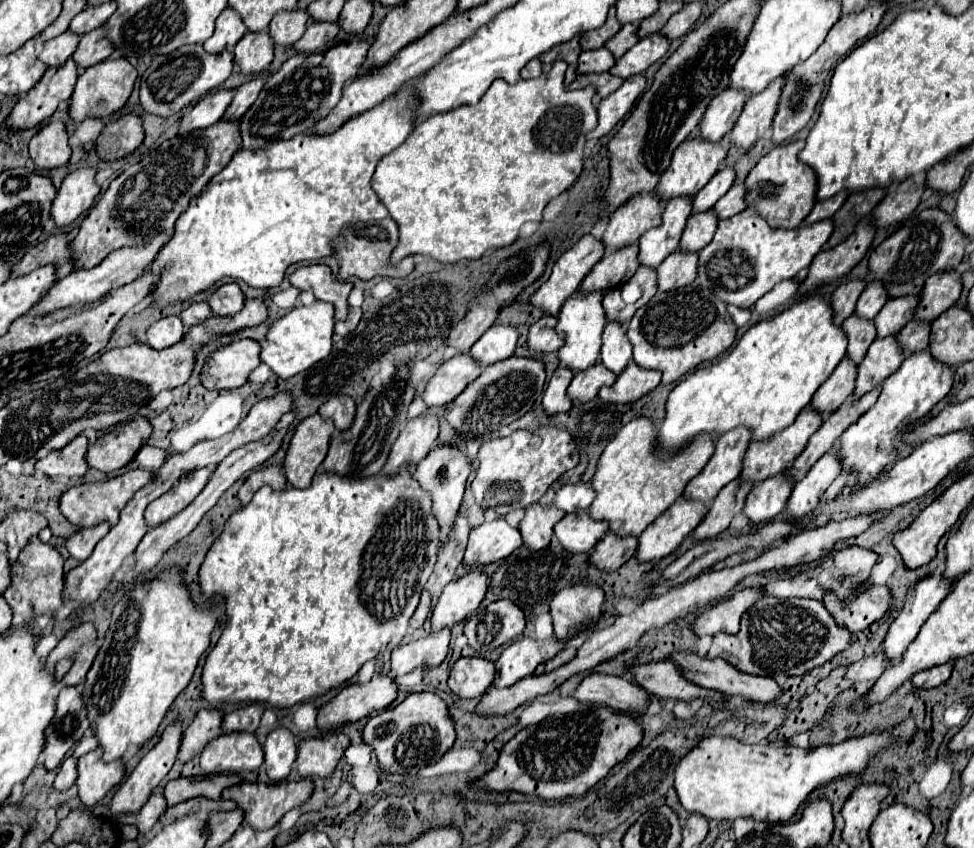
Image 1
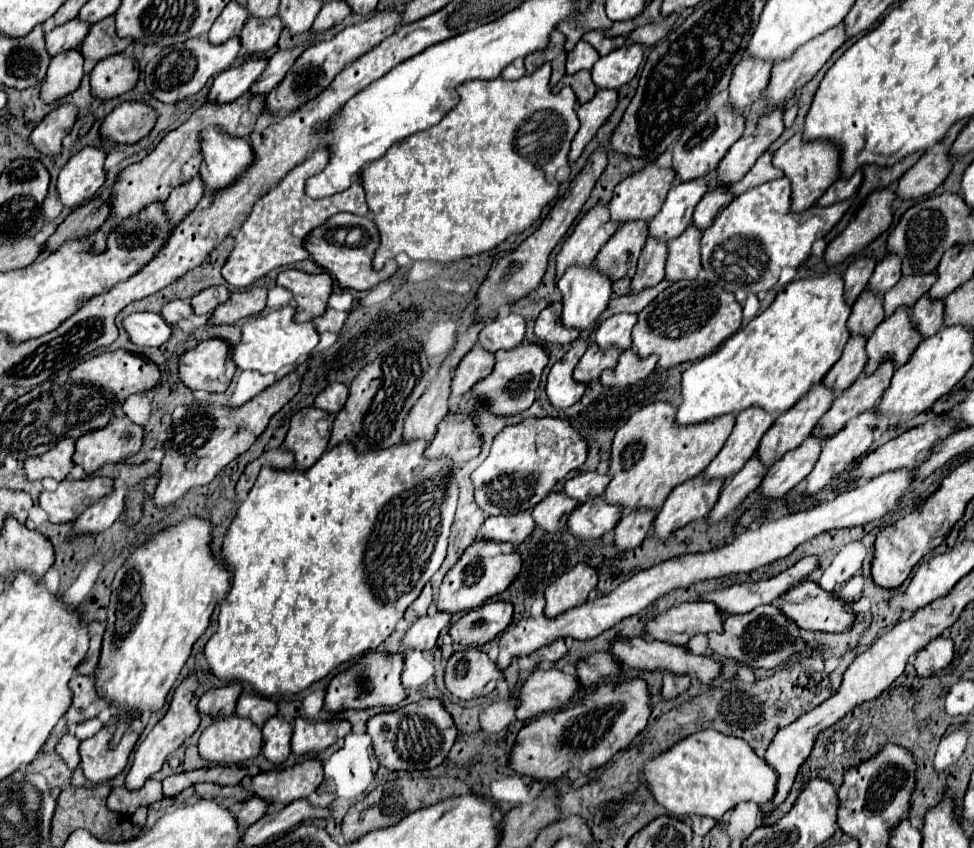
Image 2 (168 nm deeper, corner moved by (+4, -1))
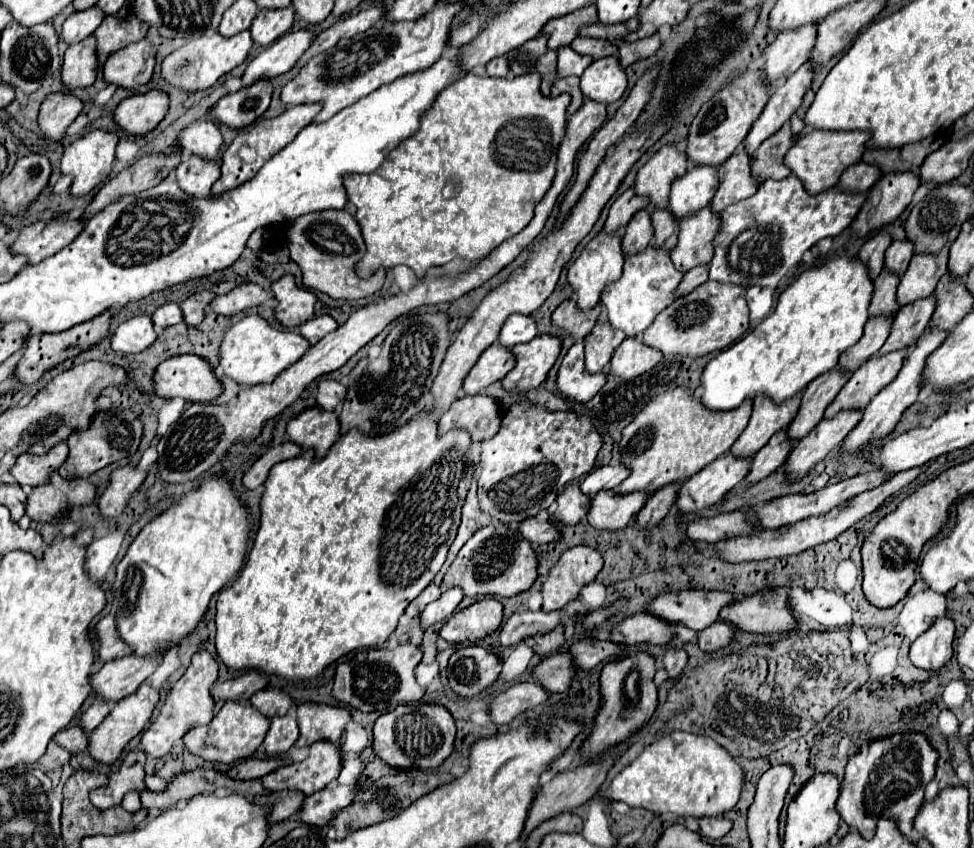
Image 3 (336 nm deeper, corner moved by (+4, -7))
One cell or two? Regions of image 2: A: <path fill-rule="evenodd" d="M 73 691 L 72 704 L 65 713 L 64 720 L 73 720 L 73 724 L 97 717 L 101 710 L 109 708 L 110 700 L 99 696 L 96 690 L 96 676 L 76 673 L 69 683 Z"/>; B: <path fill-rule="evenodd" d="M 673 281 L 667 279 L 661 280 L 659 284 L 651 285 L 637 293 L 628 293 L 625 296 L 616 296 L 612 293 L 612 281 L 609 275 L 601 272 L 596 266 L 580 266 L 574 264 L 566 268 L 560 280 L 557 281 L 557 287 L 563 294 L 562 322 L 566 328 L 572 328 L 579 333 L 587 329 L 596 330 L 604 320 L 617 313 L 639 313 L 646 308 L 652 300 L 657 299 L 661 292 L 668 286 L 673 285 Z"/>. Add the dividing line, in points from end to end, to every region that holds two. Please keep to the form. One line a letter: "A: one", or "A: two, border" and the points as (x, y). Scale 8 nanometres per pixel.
A: one
B: two, border (613, 294), (604, 310), (597, 317), (596, 322), (598, 324)

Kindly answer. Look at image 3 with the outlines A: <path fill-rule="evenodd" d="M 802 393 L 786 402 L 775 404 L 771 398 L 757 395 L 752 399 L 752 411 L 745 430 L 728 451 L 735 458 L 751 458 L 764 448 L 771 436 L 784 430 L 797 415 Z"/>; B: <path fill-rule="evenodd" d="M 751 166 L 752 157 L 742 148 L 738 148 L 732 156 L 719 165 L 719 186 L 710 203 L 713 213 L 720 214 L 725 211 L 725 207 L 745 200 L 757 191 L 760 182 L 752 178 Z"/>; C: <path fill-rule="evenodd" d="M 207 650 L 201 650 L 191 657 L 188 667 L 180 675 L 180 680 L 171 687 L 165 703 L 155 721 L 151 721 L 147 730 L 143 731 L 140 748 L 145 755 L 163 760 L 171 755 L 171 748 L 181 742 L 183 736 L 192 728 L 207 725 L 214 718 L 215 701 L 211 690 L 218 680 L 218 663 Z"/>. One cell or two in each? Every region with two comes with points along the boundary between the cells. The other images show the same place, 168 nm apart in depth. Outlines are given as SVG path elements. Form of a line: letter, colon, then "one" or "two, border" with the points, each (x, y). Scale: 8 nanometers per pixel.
A: one
B: one
C: one

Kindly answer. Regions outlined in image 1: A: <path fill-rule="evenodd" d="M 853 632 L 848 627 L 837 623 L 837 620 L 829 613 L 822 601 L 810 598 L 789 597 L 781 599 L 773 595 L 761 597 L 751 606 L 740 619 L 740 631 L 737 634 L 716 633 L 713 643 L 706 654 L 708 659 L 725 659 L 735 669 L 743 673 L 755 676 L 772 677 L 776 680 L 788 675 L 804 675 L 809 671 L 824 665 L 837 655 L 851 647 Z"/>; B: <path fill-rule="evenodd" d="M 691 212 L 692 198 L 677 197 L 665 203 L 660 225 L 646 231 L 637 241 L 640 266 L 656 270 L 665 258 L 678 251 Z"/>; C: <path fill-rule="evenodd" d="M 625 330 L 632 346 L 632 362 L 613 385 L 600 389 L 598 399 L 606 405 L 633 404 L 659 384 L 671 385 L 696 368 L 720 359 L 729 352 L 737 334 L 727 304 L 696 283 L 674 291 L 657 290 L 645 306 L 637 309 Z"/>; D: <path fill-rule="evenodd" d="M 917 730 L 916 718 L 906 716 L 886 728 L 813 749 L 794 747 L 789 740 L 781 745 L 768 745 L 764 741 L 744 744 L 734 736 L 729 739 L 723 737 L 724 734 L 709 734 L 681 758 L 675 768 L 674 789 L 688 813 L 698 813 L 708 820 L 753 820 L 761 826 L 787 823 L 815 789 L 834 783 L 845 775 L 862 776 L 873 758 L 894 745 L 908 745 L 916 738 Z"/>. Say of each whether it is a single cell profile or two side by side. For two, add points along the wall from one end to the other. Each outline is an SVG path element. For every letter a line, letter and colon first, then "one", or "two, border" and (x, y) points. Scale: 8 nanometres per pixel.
A: one
B: one
C: two, border (632, 362), (643, 368), (658, 370), (661, 373), (660, 383)
D: one

